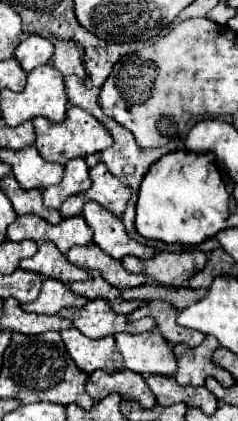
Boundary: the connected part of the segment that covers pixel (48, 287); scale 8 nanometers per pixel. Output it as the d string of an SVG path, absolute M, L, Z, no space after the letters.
M46 278L40 290L40 296L34 302L22 304L24 312L36 312L36 314L58 314L62 308L82 308L88 300L82 296L76 296L64 282Z

